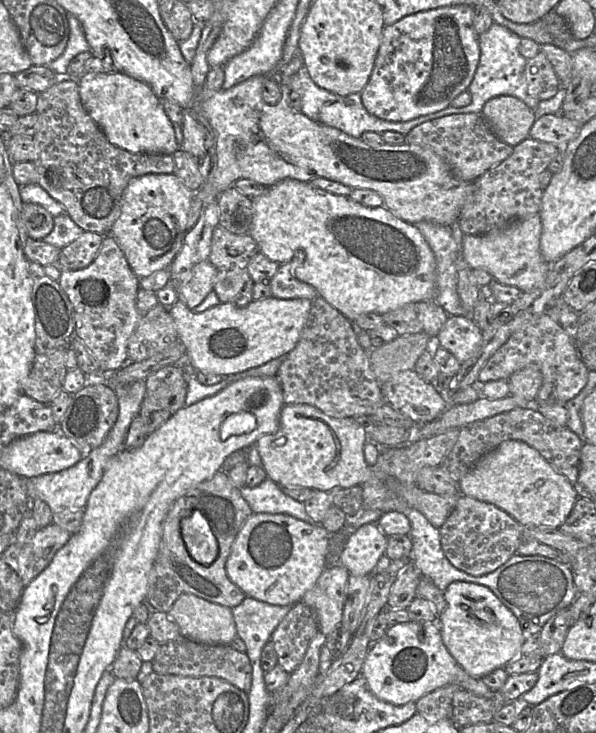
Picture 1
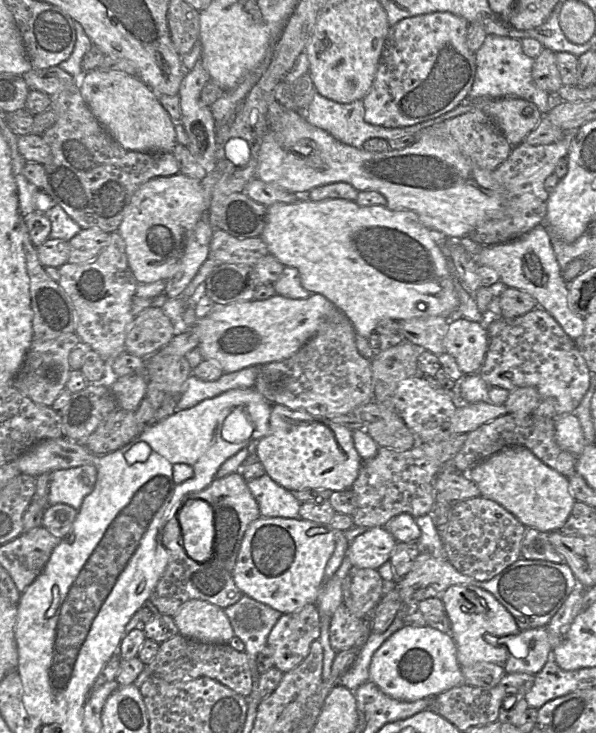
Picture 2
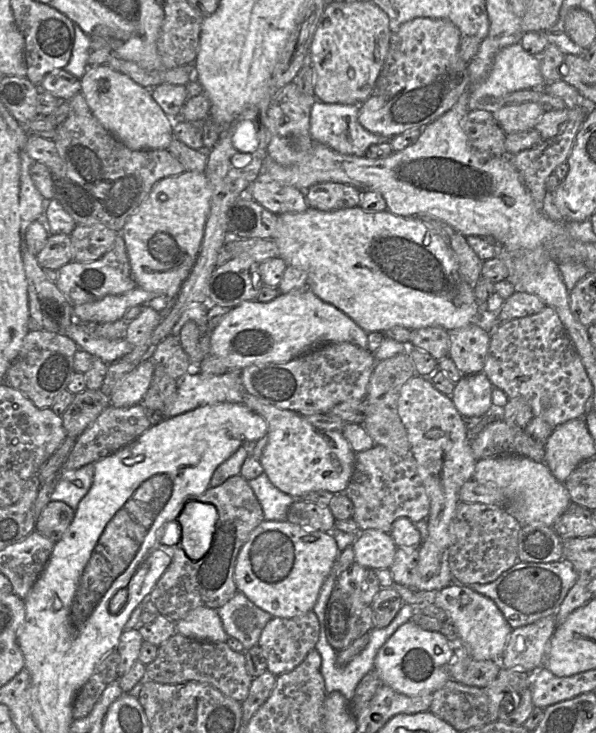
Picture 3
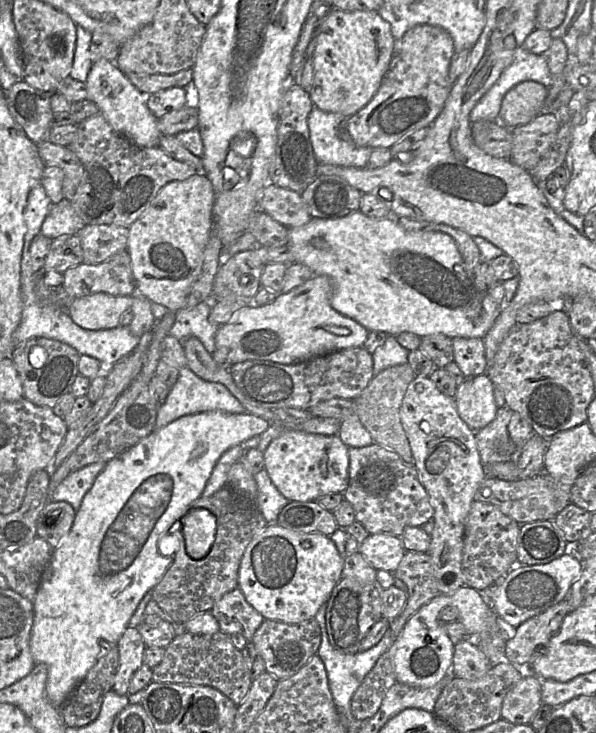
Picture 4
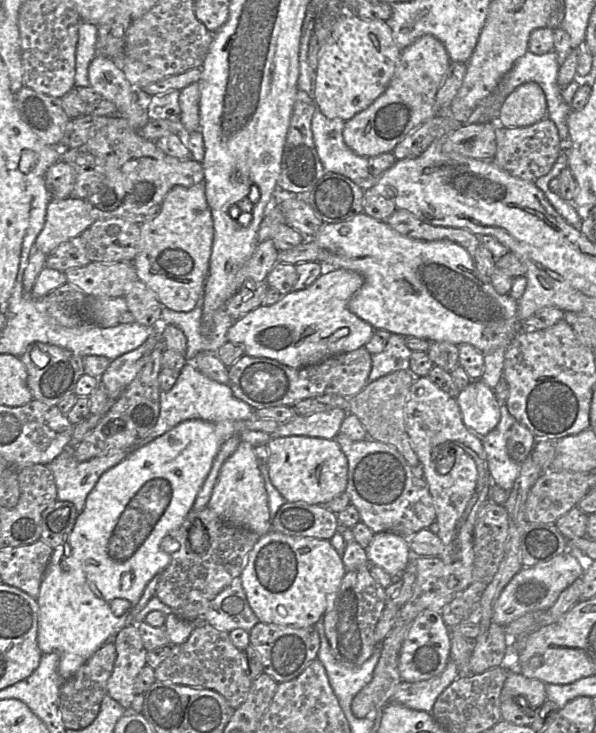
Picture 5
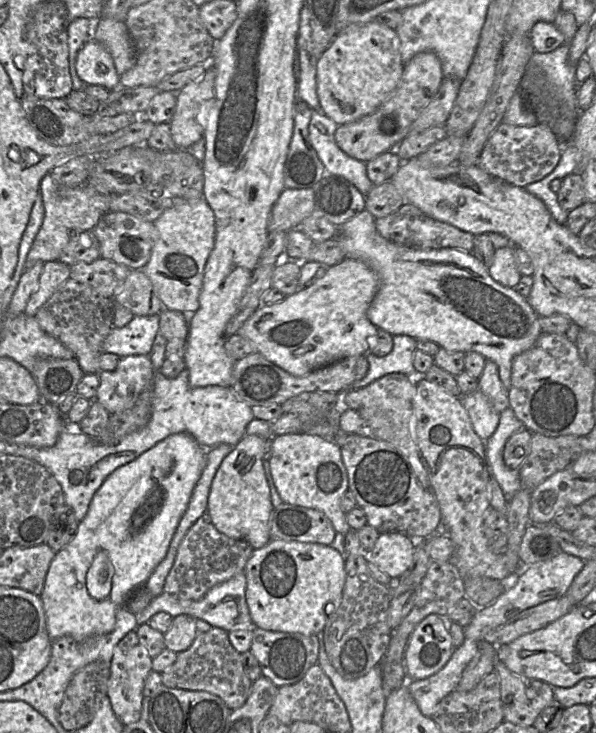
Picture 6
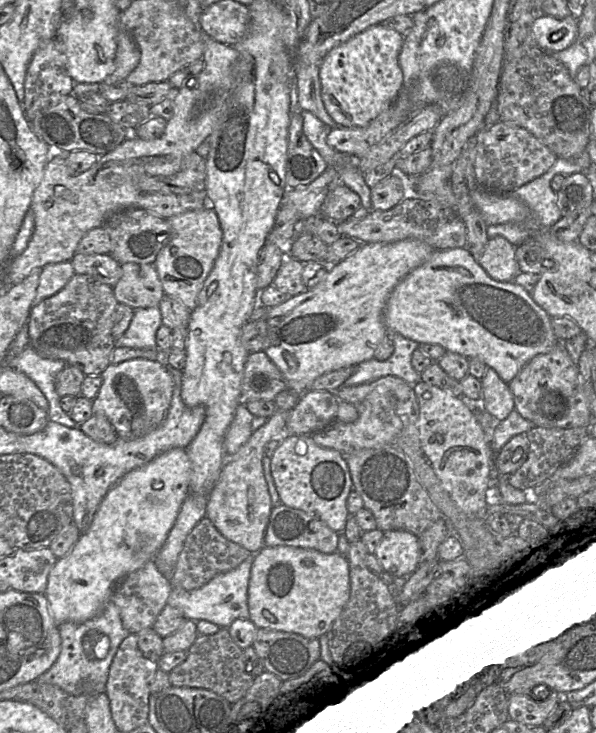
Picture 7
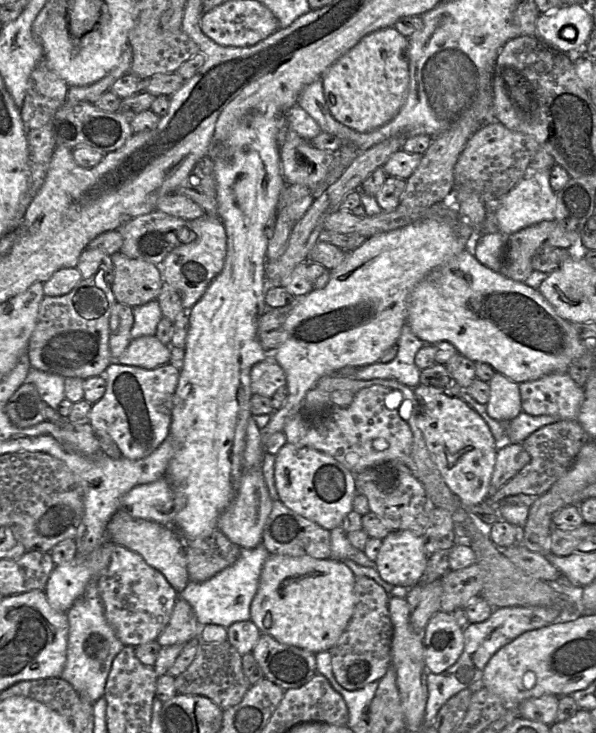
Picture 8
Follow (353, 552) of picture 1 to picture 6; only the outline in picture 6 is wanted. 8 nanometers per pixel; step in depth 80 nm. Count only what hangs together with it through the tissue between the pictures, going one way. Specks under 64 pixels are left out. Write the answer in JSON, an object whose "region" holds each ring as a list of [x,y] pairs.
{"region":[[[384,532],[378,536],[373,549],[366,553],[390,578],[400,578],[411,566],[415,549],[415,540],[401,532]]]}

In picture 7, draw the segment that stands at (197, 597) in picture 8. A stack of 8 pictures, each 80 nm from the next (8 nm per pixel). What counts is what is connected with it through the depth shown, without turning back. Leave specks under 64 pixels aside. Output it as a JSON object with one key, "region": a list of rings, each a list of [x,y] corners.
{"region":[[[253,556],[246,558],[235,569],[218,575],[203,587],[192,591],[173,590],[168,597],[167,605],[182,612],[186,619],[194,622],[207,621],[228,629],[236,620],[248,620],[248,585]]]}

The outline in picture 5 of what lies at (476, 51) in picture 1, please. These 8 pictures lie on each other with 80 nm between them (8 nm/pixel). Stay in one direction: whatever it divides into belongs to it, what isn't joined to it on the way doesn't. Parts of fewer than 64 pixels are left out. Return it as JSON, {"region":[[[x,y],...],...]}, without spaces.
{"region":[[[424,35],[404,48],[386,90],[368,108],[346,121],[343,129],[345,144],[367,158],[392,152],[409,133],[436,115],[436,94],[450,62],[445,46],[432,35]]]}

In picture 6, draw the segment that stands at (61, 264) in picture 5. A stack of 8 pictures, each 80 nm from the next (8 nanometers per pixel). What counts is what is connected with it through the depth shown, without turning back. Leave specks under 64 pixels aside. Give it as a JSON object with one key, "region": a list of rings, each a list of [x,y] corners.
{"region":[[[88,229],[71,238],[58,260],[71,266],[78,262],[92,262],[99,257],[100,243],[94,230]]]}

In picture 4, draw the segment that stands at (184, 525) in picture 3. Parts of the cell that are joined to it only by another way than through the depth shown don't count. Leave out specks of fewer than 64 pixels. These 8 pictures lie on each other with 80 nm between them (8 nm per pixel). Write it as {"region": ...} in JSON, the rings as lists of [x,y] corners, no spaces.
{"region":[[[190,509],[181,520],[185,550],[194,560],[204,558],[215,539],[216,517],[207,509]]]}

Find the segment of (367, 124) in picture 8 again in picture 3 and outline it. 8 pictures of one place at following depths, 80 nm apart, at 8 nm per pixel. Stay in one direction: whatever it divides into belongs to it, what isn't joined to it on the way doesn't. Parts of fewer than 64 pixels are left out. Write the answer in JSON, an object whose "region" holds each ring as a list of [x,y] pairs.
{"region":[[[372,1],[327,4],[309,49],[309,65],[314,71],[314,97],[324,103],[361,105],[374,90],[390,38],[389,18]]]}

